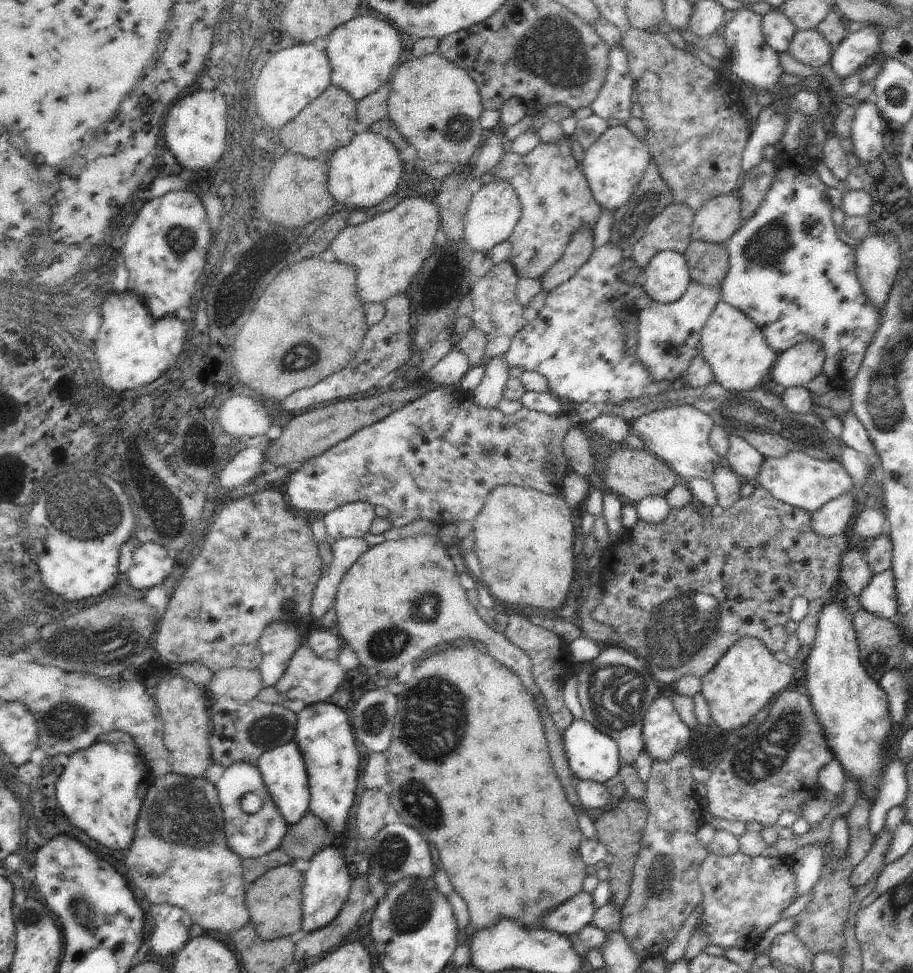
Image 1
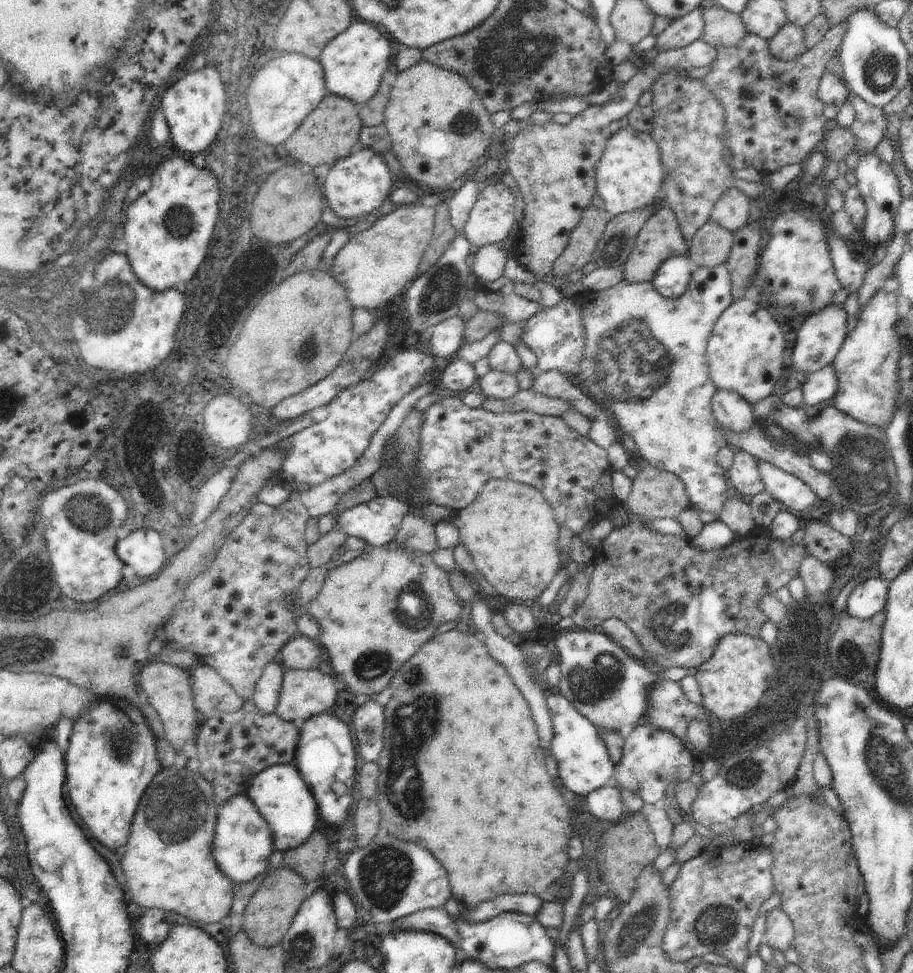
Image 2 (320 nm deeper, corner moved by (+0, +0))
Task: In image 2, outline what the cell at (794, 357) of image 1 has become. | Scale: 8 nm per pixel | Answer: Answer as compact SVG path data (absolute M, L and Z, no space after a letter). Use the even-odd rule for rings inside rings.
M828 305L810 315L796 334L792 354L793 369L803 370L805 374L808 374L832 363L846 338L846 326L848 326L848 314L844 305Z

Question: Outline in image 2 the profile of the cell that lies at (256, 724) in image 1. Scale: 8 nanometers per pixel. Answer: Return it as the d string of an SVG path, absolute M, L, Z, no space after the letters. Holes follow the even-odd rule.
M215 712L202 722L196 736L196 757L200 761L199 773L213 788L214 802L222 806L233 796L246 794L252 779L269 766L292 764L300 729L285 721L275 712L271 715L244 712Z

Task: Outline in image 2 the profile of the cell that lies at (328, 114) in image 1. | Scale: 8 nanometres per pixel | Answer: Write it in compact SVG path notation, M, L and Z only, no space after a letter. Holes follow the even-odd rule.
M327 95L302 121L298 130L296 130L296 132L294 132L294 134L286 140L282 148L289 154L292 162L300 161L313 167L321 164L328 164L332 166L337 160L346 158L348 155L352 154L352 146L358 142L358 135L360 134L360 129L363 126L363 122L359 117L358 111L359 105L353 100L336 95Z

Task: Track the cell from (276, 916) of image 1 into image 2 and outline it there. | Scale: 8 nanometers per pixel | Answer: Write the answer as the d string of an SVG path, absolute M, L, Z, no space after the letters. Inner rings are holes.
M282 866L271 870L244 909L242 930L259 947L280 945L301 904L307 899L308 891L308 883L293 870Z

